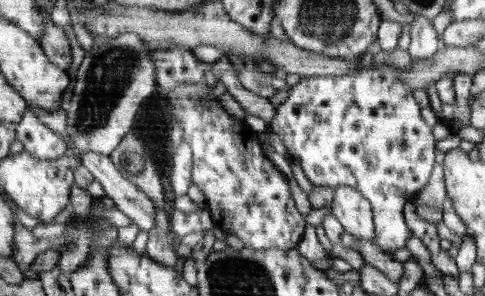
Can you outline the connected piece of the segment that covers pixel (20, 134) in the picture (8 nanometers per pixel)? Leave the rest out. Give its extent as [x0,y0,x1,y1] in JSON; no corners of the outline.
[16,111,68,160]

